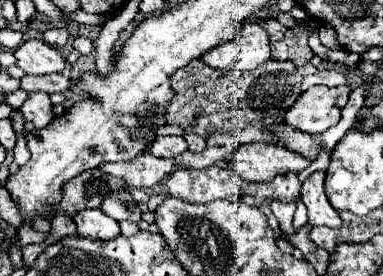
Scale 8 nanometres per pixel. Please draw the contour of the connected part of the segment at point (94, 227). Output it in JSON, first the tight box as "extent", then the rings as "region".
{"extent":[74,209,120,241],"region":[[[84,209],[84,211],[76,213],[74,223],[76,223],[76,233],[82,237],[110,241],[116,235],[120,235],[118,221],[114,221],[100,209]]]}

